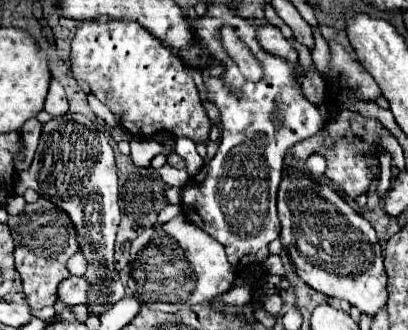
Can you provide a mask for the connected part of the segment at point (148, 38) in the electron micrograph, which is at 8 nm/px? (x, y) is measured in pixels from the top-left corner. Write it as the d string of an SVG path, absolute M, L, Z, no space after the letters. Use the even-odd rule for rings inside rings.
M111 21L103 25L81 25L75 39L71 41L71 69L77 81L87 81L91 85L91 93L103 101L113 115L121 117L121 127L125 127L131 135L147 137L163 131L175 137L187 137L195 143L209 141L211 121L201 105L193 77L183 69L181 59L177 59L173 51L163 47L159 39L155 39L139 23Z

